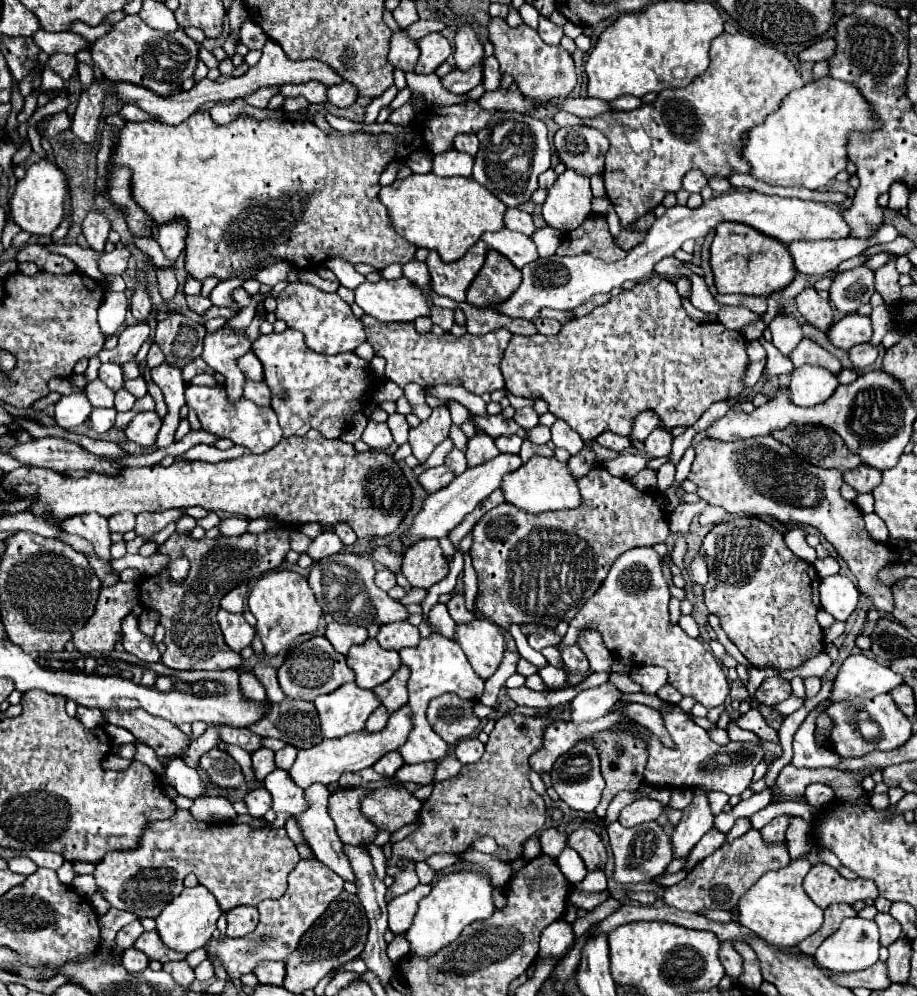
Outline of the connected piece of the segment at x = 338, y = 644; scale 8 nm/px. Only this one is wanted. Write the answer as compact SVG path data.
M332 621L332 623L328 623L326 639L332 643L332 647L334 647L338 653L346 655L352 645L364 643L364 641L368 639L368 633L366 633L366 627L358 627L358 625L340 625L340 623Z

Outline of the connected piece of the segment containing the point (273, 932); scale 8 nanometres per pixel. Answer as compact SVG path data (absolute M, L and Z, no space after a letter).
M316 858L301 859L300 863L292 869L288 875L288 889L280 899L266 899L264 903L258 905L260 911L260 921L256 929L240 939L210 939L206 943L206 951L210 957L216 957L222 967L226 969L230 979L240 979L244 973L252 973L256 963L262 961L284 961L296 947L300 947L300 939L312 923L324 915L328 905L342 893L344 879L338 875L332 875L328 867Z

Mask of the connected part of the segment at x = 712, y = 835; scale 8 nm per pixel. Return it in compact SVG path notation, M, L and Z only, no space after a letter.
M712 827L712 829L696 843L696 847L690 851L690 857L688 857L686 863L684 863L684 871L690 871L698 861L702 861L704 857L712 855L724 841L726 841L726 833L722 833L722 831L718 831L716 827Z

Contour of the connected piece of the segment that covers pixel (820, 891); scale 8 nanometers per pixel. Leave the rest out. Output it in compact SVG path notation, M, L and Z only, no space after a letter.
M826 863L812 865L804 879L806 893L818 903L818 907L826 909L832 903L856 903L860 899L876 899L878 889L874 881L844 879L834 867Z

